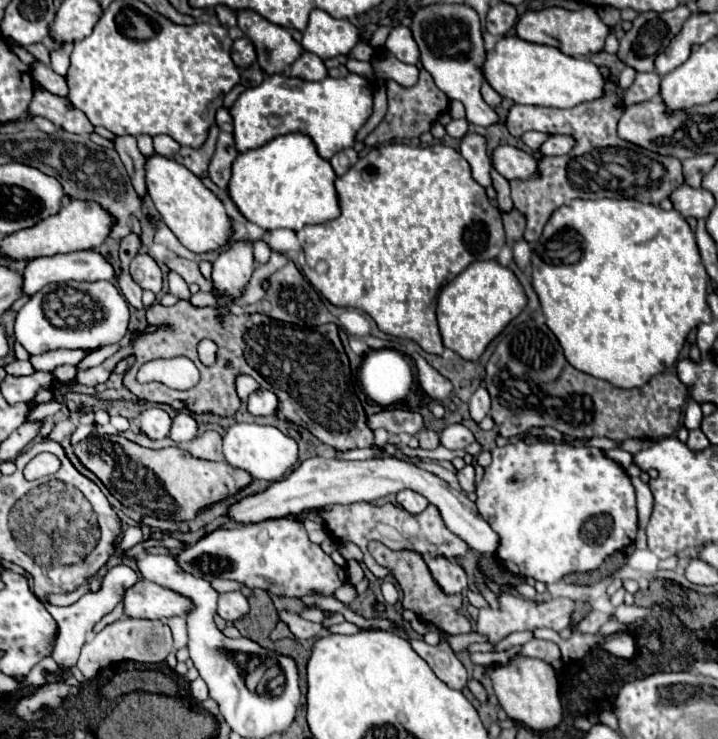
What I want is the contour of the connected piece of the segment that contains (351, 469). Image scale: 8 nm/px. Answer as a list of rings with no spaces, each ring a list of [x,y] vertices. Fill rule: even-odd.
[[[311,457],[303,461],[287,479],[273,483],[263,493],[245,497],[229,509],[229,517],[239,523],[261,523],[269,517],[283,517],[287,513],[301,513],[305,509],[329,507],[335,503],[357,503],[357,501],[375,501],[389,493],[399,493],[403,489],[411,489],[423,495],[431,505],[435,505],[445,525],[459,535],[471,549],[479,555],[495,557],[499,549],[499,537],[489,527],[489,523],[477,513],[477,505],[469,501],[469,497],[453,487],[445,485],[437,475],[417,469],[409,461],[401,461],[395,457],[377,457],[369,461],[341,461],[335,457]]]

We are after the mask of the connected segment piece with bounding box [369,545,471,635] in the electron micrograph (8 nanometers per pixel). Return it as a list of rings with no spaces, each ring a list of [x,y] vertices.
[[[375,545],[375,547],[369,547],[369,553],[373,555],[373,559],[391,569],[391,575],[399,581],[405,597],[403,597],[403,607],[405,609],[411,609],[417,613],[417,617],[421,621],[427,621],[427,623],[435,623],[439,629],[451,633],[451,635],[457,635],[457,633],[469,633],[471,631],[471,623],[467,617],[459,615],[457,609],[461,607],[461,593],[453,593],[453,595],[447,595],[443,593],[443,589],[437,585],[437,581],[431,577],[423,557],[419,553],[413,553],[413,551],[391,551],[387,549],[385,545]]]

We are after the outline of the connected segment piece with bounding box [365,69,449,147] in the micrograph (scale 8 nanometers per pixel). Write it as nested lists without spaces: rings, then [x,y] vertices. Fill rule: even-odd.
[[[421,69],[419,73],[419,81],[413,87],[403,87],[395,81],[387,81],[387,97],[389,97],[389,111],[383,117],[383,121],[377,125],[377,129],[373,133],[369,133],[369,137],[365,139],[367,147],[377,147],[381,143],[387,143],[391,139],[409,139],[409,137],[419,137],[421,133],[429,131],[431,123],[449,107],[449,99],[447,95],[433,83],[433,77],[429,75],[429,71]]]

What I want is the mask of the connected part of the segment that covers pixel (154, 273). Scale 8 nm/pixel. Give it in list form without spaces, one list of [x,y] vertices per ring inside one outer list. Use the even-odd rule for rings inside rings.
[[[139,253],[131,261],[131,277],[141,289],[151,289],[153,293],[161,291],[161,269],[151,255]]]

